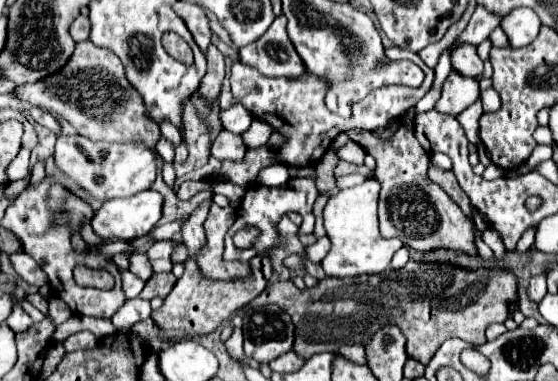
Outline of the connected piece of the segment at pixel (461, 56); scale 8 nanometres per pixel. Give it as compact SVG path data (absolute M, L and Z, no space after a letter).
M461 45L451 53L453 71L461 73L463 77L477 77L483 73L483 61L477 55L473 45Z

